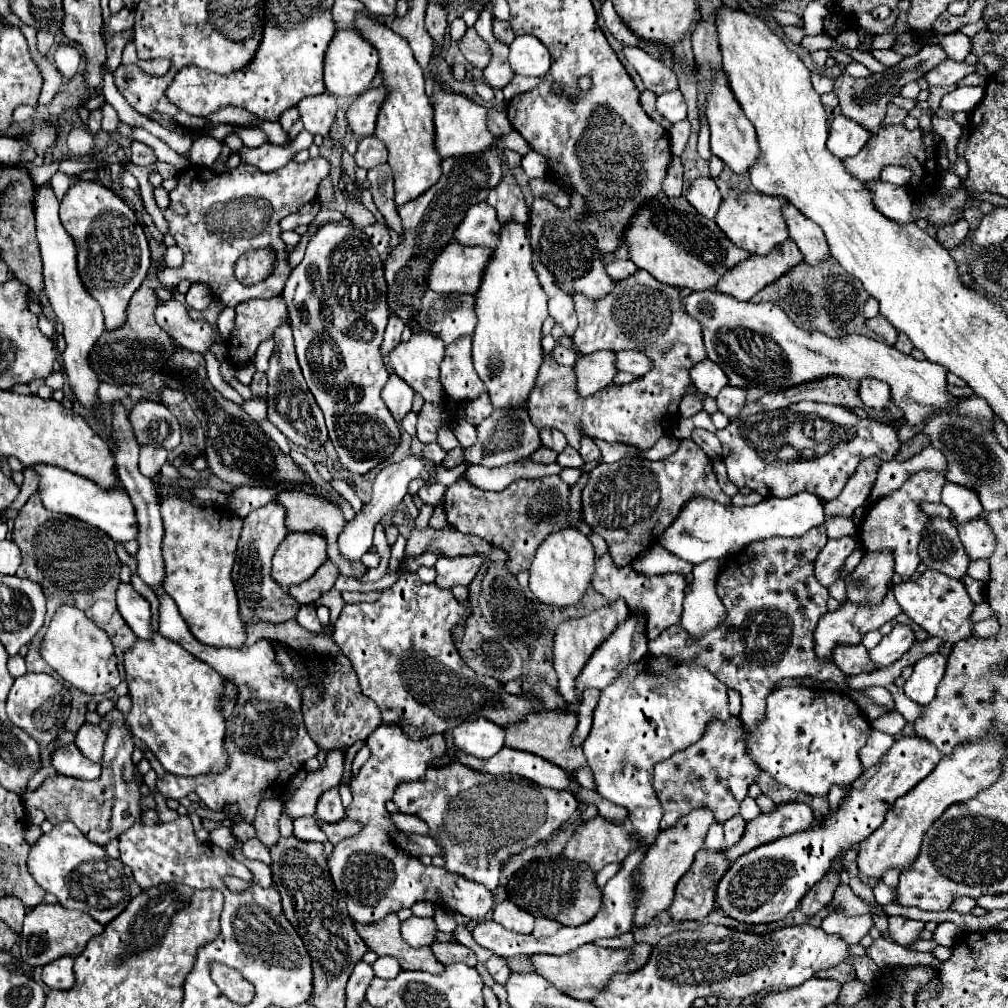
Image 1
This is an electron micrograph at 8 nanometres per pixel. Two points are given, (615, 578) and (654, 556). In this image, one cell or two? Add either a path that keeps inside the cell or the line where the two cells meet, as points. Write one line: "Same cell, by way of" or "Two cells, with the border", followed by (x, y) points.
Two cells, with the border (631, 564), (633, 571), (636, 571), (641, 575), (655, 576), (667, 573), (678, 573), (679, 575), (684, 575), (688, 578)

